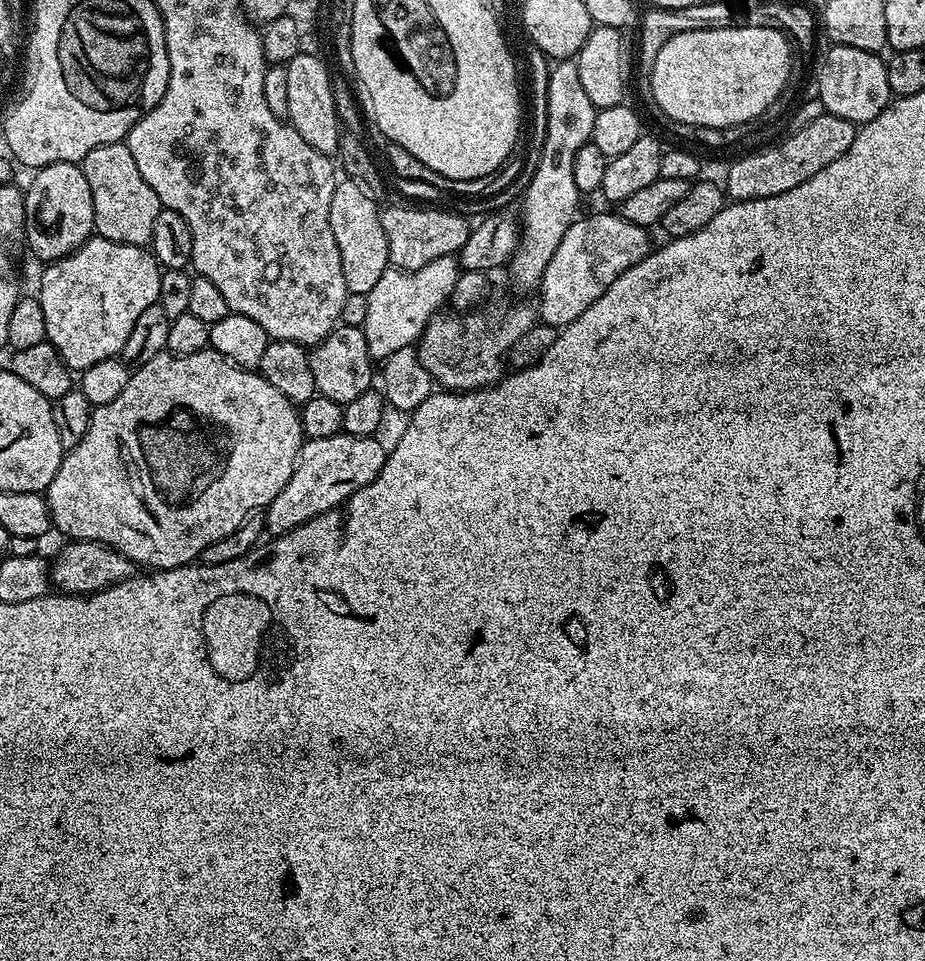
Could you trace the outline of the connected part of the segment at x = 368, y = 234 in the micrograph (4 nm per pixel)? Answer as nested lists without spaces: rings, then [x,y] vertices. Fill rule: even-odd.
[[[337,183],[334,198],[330,198],[330,230],[334,230],[334,242],[338,242],[338,254],[342,254],[342,278],[346,278],[346,286],[354,294],[367,296],[390,266],[380,214],[377,201],[366,198],[358,186]]]

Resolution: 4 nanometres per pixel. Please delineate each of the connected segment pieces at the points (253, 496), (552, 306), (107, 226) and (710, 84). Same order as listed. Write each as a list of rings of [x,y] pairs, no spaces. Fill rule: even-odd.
[[[165,350],[133,371],[130,382],[126,382],[126,390],[122,390],[114,402],[93,407],[90,426],[82,442],[65,451],[58,474],[54,474],[54,482],[50,482],[46,493],[52,510],[52,528],[68,536],[64,538],[69,541],[85,540],[104,544],[131,560],[133,565],[145,564],[148,570],[181,568],[184,564],[199,561],[202,550],[206,550],[210,542],[218,542],[218,538],[234,534],[246,514],[267,509],[268,504],[278,498],[282,486],[286,486],[286,482],[290,482],[290,474],[294,474],[296,459],[305,439],[300,408],[291,404],[286,394],[278,394],[278,390],[274,390],[274,386],[270,386],[270,382],[259,371],[240,368],[222,354],[211,350],[185,356],[174,356]]]
[[[600,212],[585,220],[577,218],[562,234],[562,242],[558,242],[558,250],[554,250],[554,258],[550,258],[538,285],[538,316],[543,323],[557,330],[565,328],[574,318],[586,314],[623,272],[648,256],[649,229],[612,212]]]
[[[127,143],[107,144],[90,150],[90,154],[86,154],[82,161],[82,167],[94,198],[95,235],[101,240],[126,246],[142,248],[151,245],[154,222],[158,222],[162,205],[158,194],[146,186],[146,178],[142,178],[138,171]]]
[[[699,26],[691,32],[678,33],[676,37],[672,37],[666,42],[666,46],[662,46],[662,50],[658,50],[658,58],[654,62],[652,69],[650,69],[650,76],[652,76],[652,96],[656,99],[657,106],[670,119],[677,120],[678,123],[684,124],[684,126],[726,128],[732,125],[750,123],[752,121],[756,122],[763,117],[767,107],[776,98],[785,95],[787,88],[784,87],[787,86],[788,79],[792,76],[792,54],[794,55],[794,48],[790,43],[789,37],[777,28]]]

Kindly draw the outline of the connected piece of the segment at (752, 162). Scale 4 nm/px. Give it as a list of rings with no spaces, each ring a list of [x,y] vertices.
[[[825,114],[815,118],[809,125],[797,127],[793,136],[785,138],[781,144],[773,148],[764,148],[753,156],[744,156],[736,160],[728,168],[728,184],[726,192],[733,201],[757,200],[758,198],[770,198],[778,194],[786,194],[786,190],[794,190],[794,186],[802,186],[818,170],[830,166],[846,150],[850,150],[850,142],[854,142],[858,128],[846,118],[838,118]]]

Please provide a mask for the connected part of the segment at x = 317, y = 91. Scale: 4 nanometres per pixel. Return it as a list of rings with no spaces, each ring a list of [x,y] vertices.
[[[298,53],[286,65],[286,83],[288,92],[289,124],[302,134],[302,139],[314,146],[322,155],[331,157],[339,153],[342,127],[338,114],[335,112],[334,94],[331,88],[331,76],[328,73],[327,63],[319,55]]]

